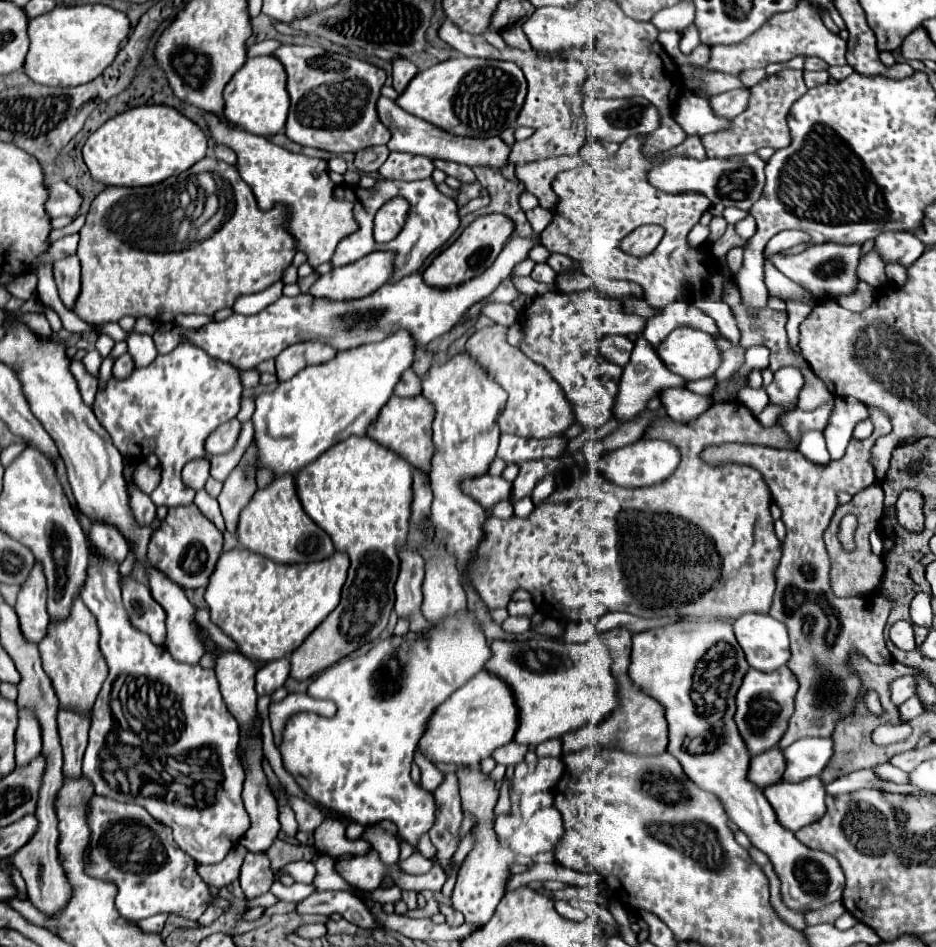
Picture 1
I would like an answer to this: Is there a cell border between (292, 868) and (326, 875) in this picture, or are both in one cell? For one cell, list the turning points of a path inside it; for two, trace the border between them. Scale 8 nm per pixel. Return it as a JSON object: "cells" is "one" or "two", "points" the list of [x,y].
{"cells":"two","points":[[311,884],[316,875],[316,869],[313,865],[312,860]]}

